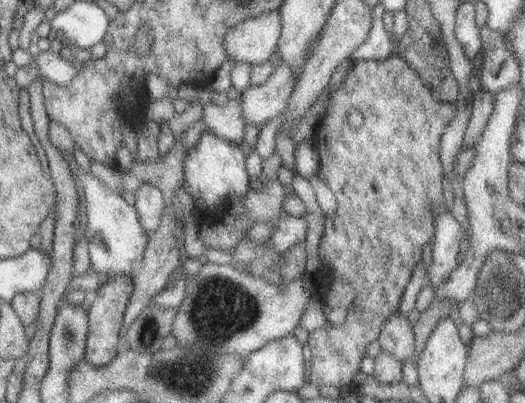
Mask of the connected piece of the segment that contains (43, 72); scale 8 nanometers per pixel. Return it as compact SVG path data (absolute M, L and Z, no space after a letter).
M56 47L46 51L40 50L34 62L38 75L54 85L65 86L76 73L71 62L64 60L57 53Z

